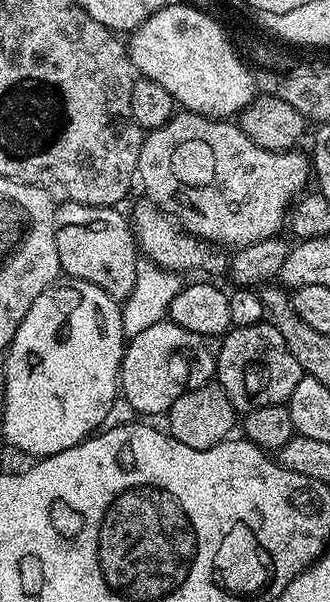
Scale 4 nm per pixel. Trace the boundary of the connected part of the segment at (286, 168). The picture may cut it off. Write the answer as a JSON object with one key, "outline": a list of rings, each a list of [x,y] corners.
{"outline":[[[183,111],[172,115],[171,120],[165,125],[148,130],[143,136],[143,144],[141,145],[141,157],[137,168],[137,179],[141,184],[143,182],[143,191],[146,198],[153,206],[159,208],[164,215],[170,215],[183,230],[188,231],[191,235],[197,236],[199,239],[205,239],[212,245],[218,245],[220,248],[238,249],[240,247],[248,247],[257,241],[265,241],[266,239],[276,238],[284,230],[285,224],[288,222],[288,214],[301,195],[308,190],[307,182],[313,179],[313,163],[310,158],[307,159],[302,155],[302,150],[292,149],[290,151],[270,151],[269,149],[261,149],[261,145],[257,145],[253,141],[249,141],[249,137],[245,137],[245,133],[234,122],[220,121],[218,119],[209,119],[205,115],[195,115],[191,111]]]}

